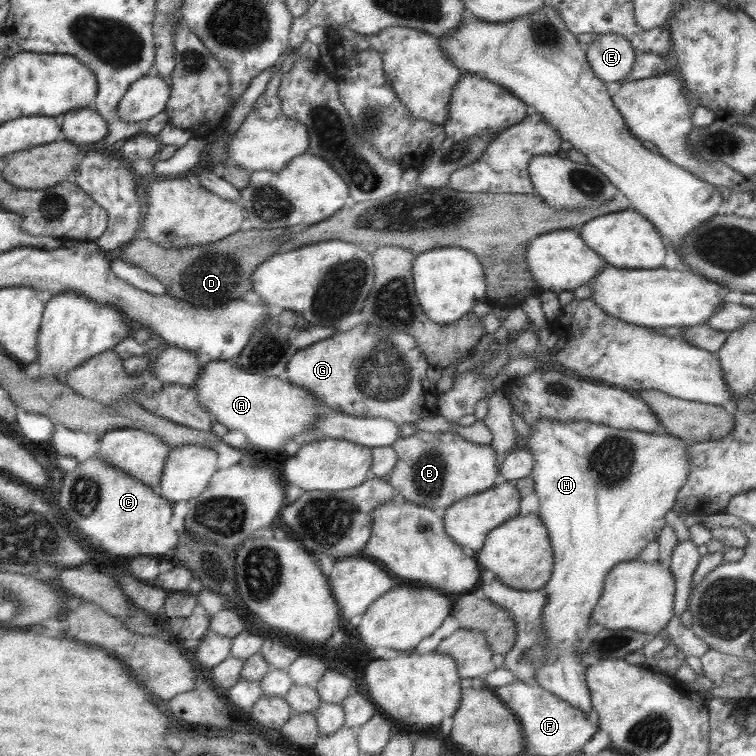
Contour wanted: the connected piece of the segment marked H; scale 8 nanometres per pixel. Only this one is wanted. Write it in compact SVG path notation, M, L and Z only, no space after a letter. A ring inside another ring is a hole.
M540 419L536 421L534 425L530 426L530 430L532 430L532 434L530 434L528 438L524 438L523 436L520 438L520 446L527 448L533 456L531 478L534 480L534 491L536 492L540 506L539 518L548 531L554 554L552 574L544 587L547 594L546 606L542 610L542 619L540 619L540 622L544 625L545 633L549 638L549 642L547 642L549 652L547 652L547 660L544 661L544 664L536 668L536 680L537 684L544 688L544 690L550 692L550 694L555 694L570 706L574 706L586 714L593 715L594 710L591 705L590 689L585 681L587 667L580 661L576 648L578 648L578 644L580 644L582 638L586 635L587 627L592 624L592 610L594 610L594 606L597 605L598 599L602 594L601 590L603 589L604 579L608 572L610 572L610 569L621 562L638 559L650 542L657 541L662 528L665 526L666 514L668 514L670 510L673 510L678 492L680 492L682 486L686 484L686 479L688 479L688 474L690 474L689 460L687 457L688 444L679 440L677 437L673 439L672 437L658 435L652 432L613 429L609 426L586 421L560 422L552 419Z

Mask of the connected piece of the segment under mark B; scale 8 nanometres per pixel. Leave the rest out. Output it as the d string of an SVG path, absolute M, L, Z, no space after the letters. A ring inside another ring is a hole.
M416 431L415 434L408 437L400 436L394 444L391 444L391 447L396 451L398 460L386 478L388 484L404 500L416 503L420 507L427 507L440 514L446 512L458 500L493 488L496 485L496 478L500 474L496 465L496 451L490 445L468 442L454 432L430 434Z

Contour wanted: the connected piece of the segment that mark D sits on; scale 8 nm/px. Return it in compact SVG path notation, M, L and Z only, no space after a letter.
M250 229L235 232L226 238L211 242L210 244L184 248L158 246L155 242L150 242L145 237L139 236L127 243L115 255L119 256L124 262L141 268L141 270L150 274L152 278L156 278L156 281L164 284L167 288L167 294L172 296L172 298L189 302L197 307L205 307L210 304L222 304L234 299L251 297L252 274L256 271L256 267L262 261L272 256L276 250L272 246L272 244L277 242L274 234L274 230Z

